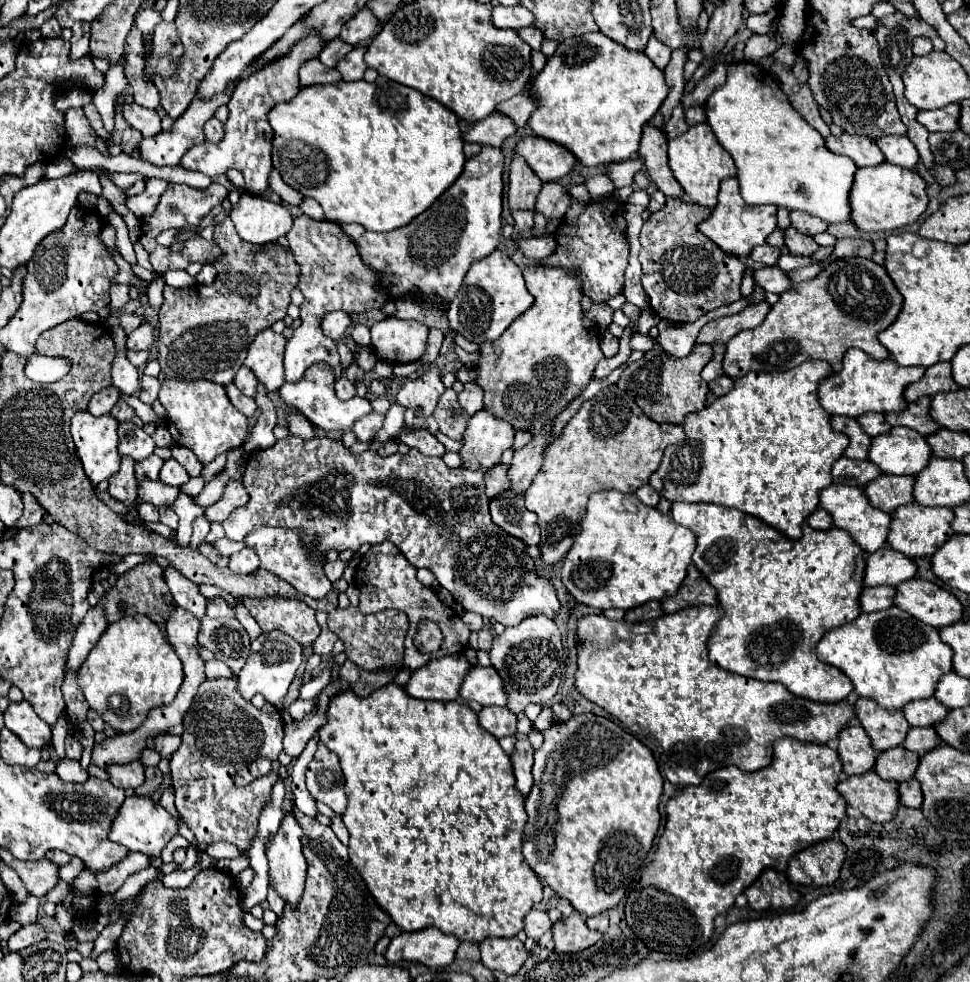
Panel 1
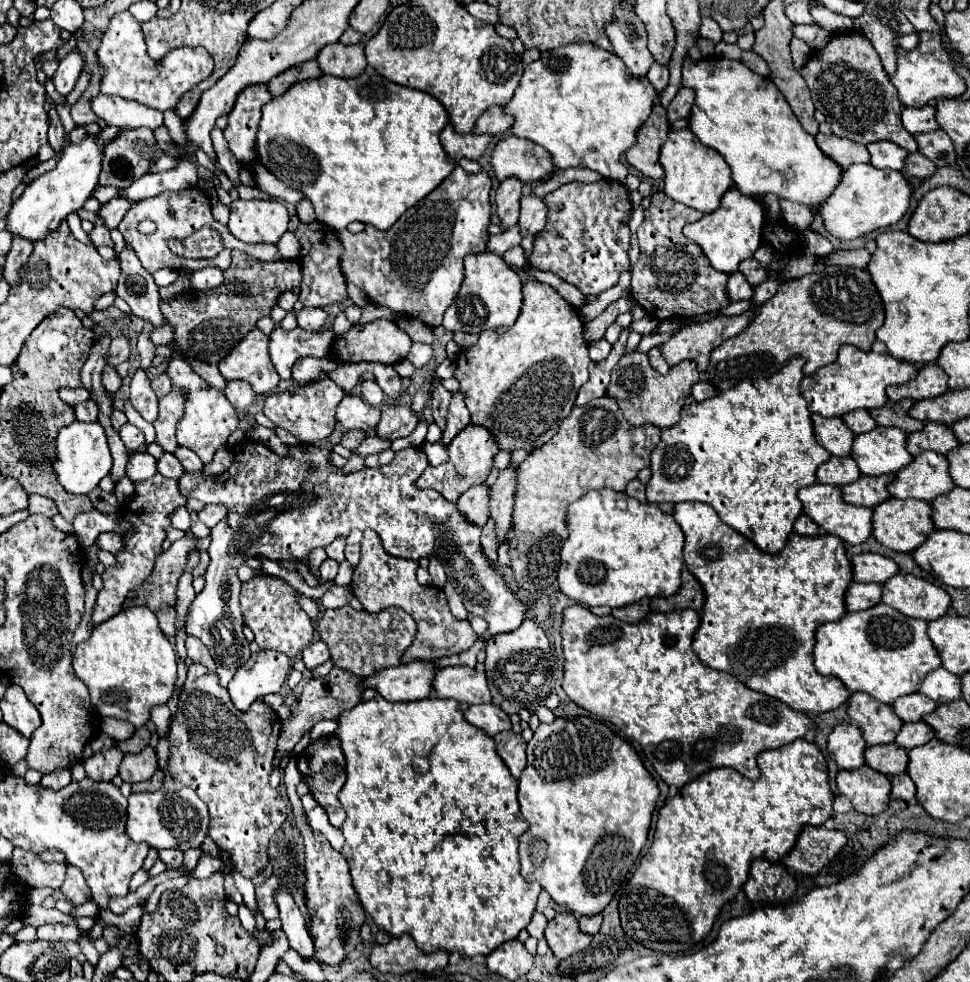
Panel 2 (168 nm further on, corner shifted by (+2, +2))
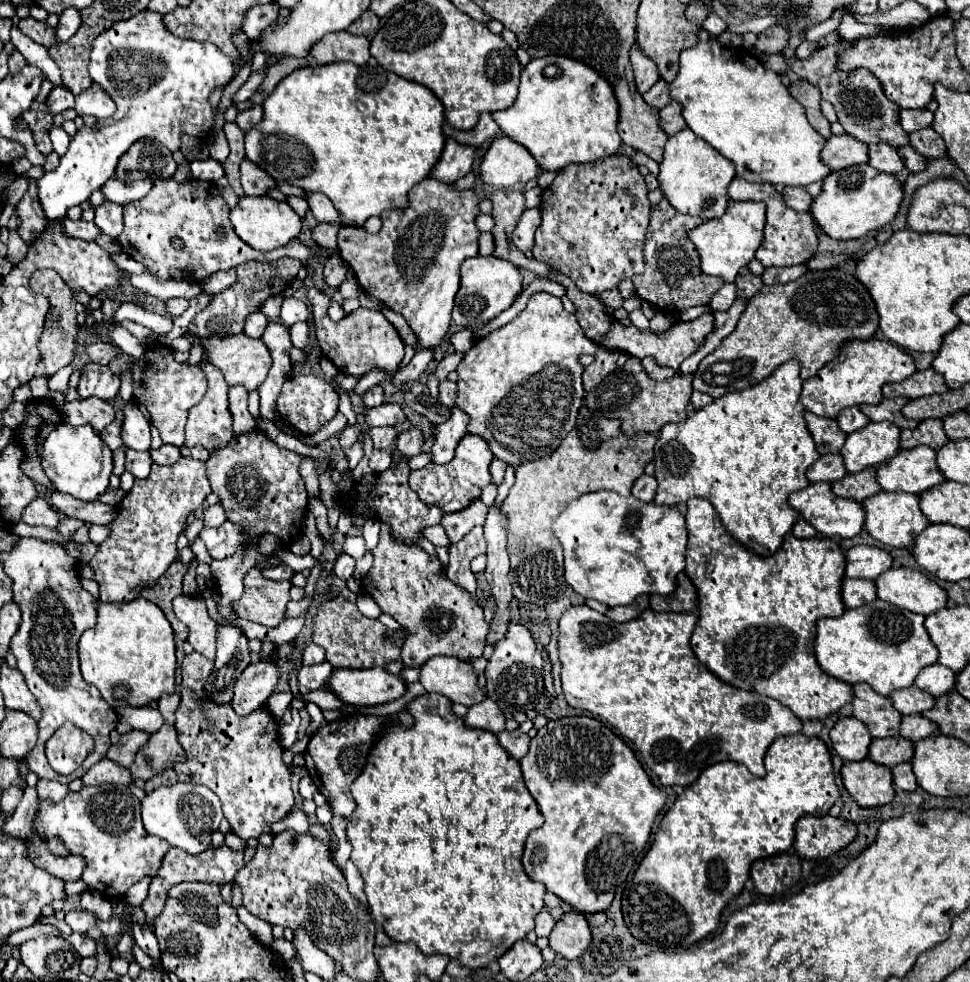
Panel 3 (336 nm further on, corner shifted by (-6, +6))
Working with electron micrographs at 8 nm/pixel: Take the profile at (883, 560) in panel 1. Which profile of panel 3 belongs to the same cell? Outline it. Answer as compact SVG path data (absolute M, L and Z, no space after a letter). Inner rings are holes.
M854 546L846 552L846 576L876 580L892 566L892 556L876 546Z

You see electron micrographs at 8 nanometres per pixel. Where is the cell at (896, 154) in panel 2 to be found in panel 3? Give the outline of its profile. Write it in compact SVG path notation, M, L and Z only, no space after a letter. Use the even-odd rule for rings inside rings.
M888 142L872 144L872 146L868 146L868 150L870 150L868 164L872 164L876 170L888 172L888 174L902 172L904 160L898 156L898 150L894 146L888 146Z

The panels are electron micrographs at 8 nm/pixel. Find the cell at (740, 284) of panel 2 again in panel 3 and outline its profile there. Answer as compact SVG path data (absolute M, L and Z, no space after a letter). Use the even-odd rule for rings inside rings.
M732 282L732 284L724 284L716 294L714 294L714 298L712 298L712 302L710 302L710 306L714 308L714 310L728 310L732 304L734 304L734 300L736 300L736 284Z

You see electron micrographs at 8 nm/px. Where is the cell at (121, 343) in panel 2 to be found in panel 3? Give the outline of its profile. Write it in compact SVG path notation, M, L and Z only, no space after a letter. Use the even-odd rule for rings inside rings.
M94 342L86 348L88 356L92 362L96 364L102 364L102 366L108 366L112 360L116 360L120 356L120 346L112 344L112 342Z

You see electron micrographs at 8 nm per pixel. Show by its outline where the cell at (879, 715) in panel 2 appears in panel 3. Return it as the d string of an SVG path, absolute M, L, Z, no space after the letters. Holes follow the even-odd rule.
M856 684L854 688L854 716L864 722L872 738L888 738L900 732L902 716L892 706L892 700L876 694L868 684Z

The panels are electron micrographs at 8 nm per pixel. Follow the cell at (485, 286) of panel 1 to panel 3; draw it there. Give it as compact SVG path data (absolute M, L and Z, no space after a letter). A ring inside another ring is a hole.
M472 256L460 266L460 290L456 294L456 306L452 310L454 324L462 328L476 330L484 326L488 320L496 318L504 310L508 310L522 292L522 274L510 262L502 258L490 256Z

